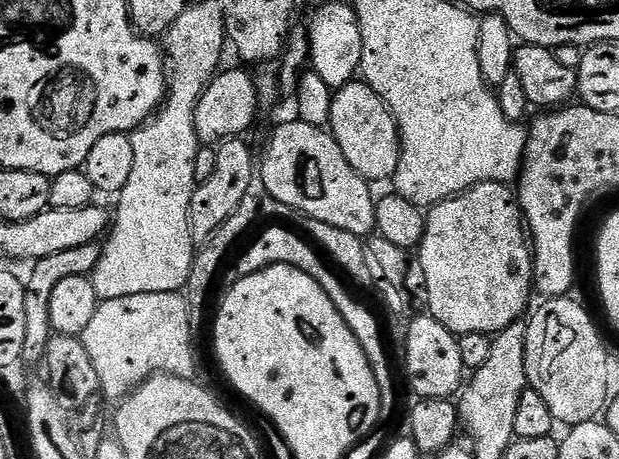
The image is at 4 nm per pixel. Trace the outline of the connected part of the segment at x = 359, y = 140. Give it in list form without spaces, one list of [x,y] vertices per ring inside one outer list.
[[[352,80],[335,92],[328,131],[336,139],[340,151],[344,151],[344,159],[352,163],[352,171],[371,183],[389,182],[393,178],[402,154],[402,136],[384,99],[380,99],[365,81]]]

